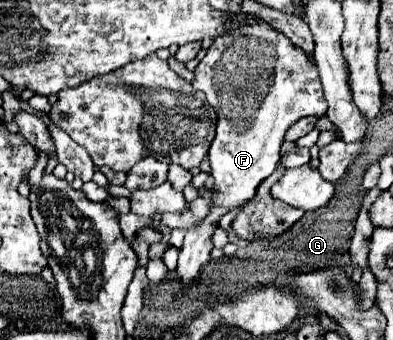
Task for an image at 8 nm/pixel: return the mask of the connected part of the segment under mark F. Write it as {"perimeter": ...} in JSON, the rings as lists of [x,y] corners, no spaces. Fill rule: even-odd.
{"perimeter":[[[262,19],[254,25],[244,25],[242,31],[232,29],[226,35],[216,37],[194,73],[196,73],[194,87],[204,91],[208,103],[216,109],[218,127],[216,127],[216,139],[208,151],[210,167],[212,167],[210,175],[214,177],[214,187],[212,187],[214,195],[210,197],[212,205],[210,205],[208,217],[204,221],[200,221],[198,225],[194,225],[190,231],[186,231],[184,245],[178,255],[178,267],[176,267],[176,273],[180,275],[182,285],[192,283],[196,279],[202,263],[210,261],[210,251],[214,249],[210,235],[214,235],[220,219],[228,211],[232,211],[236,207],[244,207],[248,201],[252,201],[258,185],[274,173],[274,169],[280,161],[280,145],[284,141],[286,129],[292,123],[296,123],[300,117],[324,115],[328,109],[326,99],[322,95],[318,71],[314,71],[314,65],[308,61],[306,53],[300,47],[296,47],[286,35],[272,29]]]}

